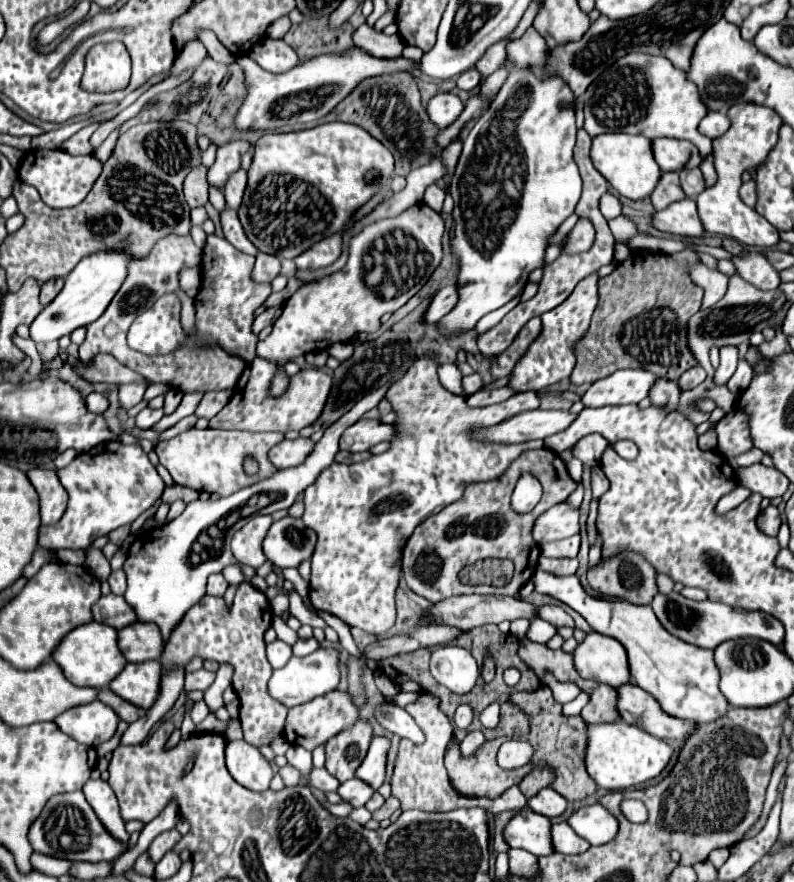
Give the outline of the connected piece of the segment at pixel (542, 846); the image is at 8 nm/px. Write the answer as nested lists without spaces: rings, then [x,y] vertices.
[[[528,812],[510,820],[504,834],[510,848],[528,850],[534,856],[548,856],[554,852],[554,844],[550,844],[550,828],[550,818]]]

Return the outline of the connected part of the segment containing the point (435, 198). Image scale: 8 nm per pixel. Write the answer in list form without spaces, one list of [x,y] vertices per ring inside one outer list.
[[[430,186],[430,188],[426,188],[426,192],[424,192],[424,204],[426,206],[430,206],[432,210],[436,210],[436,212],[440,212],[442,210],[442,202],[444,202],[444,190],[440,190],[438,186]]]

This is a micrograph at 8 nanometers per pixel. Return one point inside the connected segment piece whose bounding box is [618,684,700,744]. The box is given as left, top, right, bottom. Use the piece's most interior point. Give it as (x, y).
(636, 706)

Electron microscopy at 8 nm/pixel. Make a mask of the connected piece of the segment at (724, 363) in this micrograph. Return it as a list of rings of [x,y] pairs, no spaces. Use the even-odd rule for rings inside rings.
[[[736,346],[720,348],[720,366],[714,374],[714,382],[716,384],[726,384],[730,380],[730,376],[734,374],[736,366],[738,366],[738,348]]]

